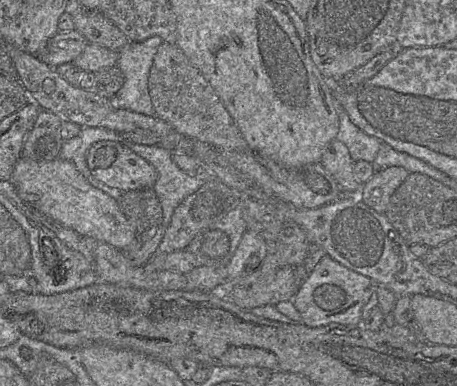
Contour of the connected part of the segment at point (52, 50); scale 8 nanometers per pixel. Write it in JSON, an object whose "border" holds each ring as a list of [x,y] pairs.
{"border":[[[74,28],[66,33],[56,33],[38,56],[49,66],[56,68],[64,63],[72,63],[87,44],[86,38]]]}

